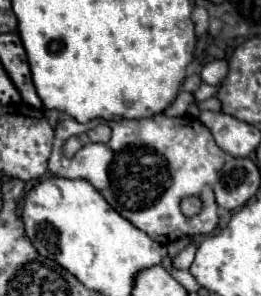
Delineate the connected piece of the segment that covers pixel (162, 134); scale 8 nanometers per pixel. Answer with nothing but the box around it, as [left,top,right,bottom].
[48,113,224,243]

